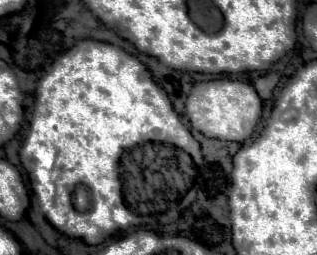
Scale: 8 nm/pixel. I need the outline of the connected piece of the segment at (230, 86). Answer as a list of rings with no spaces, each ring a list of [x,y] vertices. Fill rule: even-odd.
[[[213,79],[193,85],[185,103],[185,111],[191,127],[201,131],[203,135],[241,143],[253,135],[257,121],[261,117],[261,105],[261,97],[257,95],[251,83],[239,79]]]

